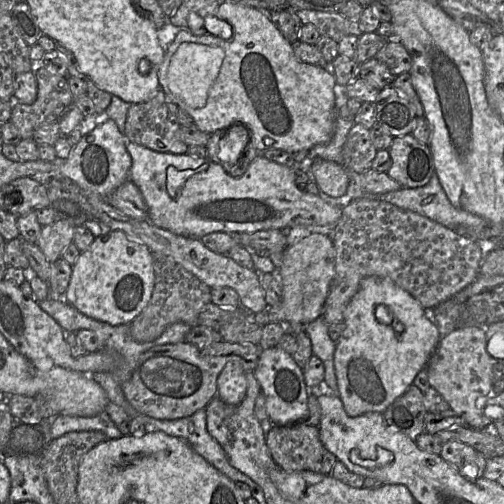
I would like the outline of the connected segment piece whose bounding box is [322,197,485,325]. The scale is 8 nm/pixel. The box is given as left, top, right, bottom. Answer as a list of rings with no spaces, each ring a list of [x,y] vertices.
[[[377,197],[358,198],[343,207],[331,237],[335,251],[339,251],[339,273],[332,281],[322,312],[322,317],[328,325],[343,321],[348,303],[366,277],[391,279],[417,299],[424,309],[431,310],[472,284],[480,275],[480,267],[485,257],[483,242],[461,236],[425,216],[401,209]]]

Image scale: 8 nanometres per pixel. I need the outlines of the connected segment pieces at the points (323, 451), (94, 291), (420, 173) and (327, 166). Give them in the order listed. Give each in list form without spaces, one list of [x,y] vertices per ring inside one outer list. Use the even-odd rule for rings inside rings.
[[[305,422],[289,425],[274,424],[265,434],[265,441],[272,459],[285,472],[308,470],[330,475],[335,463],[338,461],[336,456],[329,452],[321,442],[318,426],[308,425]]]
[[[110,230],[106,234],[102,234],[94,239],[92,244],[80,253],[73,265],[70,283],[65,292],[67,302],[74,306],[78,311],[93,319],[109,323],[111,325],[131,324],[131,322],[142,312],[149,303],[155,285],[155,273],[153,267],[152,252],[144,244],[133,241],[129,236],[121,230]]]
[[[411,134],[394,137],[389,154],[391,166],[387,174],[403,188],[426,185],[435,172],[432,152]]]
[[[320,159],[313,160],[311,168],[321,191],[331,197],[341,197],[346,193],[349,175],[342,164]]]

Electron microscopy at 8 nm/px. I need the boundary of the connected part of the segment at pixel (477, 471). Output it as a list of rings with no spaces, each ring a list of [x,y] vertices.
[[[454,440],[443,443],[440,456],[466,477],[483,477],[487,459],[465,443]]]

